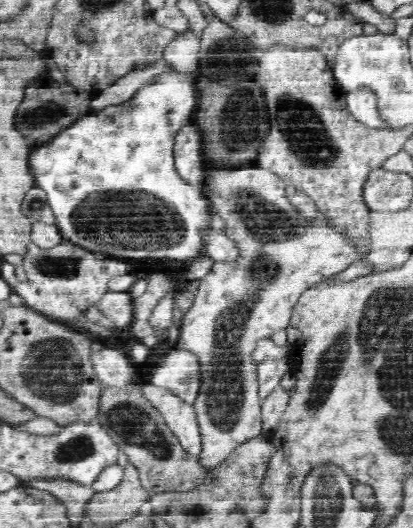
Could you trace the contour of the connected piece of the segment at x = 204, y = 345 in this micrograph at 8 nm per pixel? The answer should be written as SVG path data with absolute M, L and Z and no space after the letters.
M210 161L205 163L203 173L205 175L202 174L201 184L205 187L209 214L216 217L217 226L237 248L233 258L229 261L214 261L209 273L200 279L197 295L181 321L181 333L176 341L176 347L194 351L202 363L203 383L192 404L204 442L204 453L199 458L204 467L210 469L227 458L237 445L262 434L262 406L257 395L256 363L251 358L255 341L268 339L290 323L292 309L309 285L347 269L359 257L345 243L345 236L333 231L325 219L319 224L304 220L291 207L281 179L265 169L259 169L256 163L255 167L245 165L239 169L225 169L219 162Z

